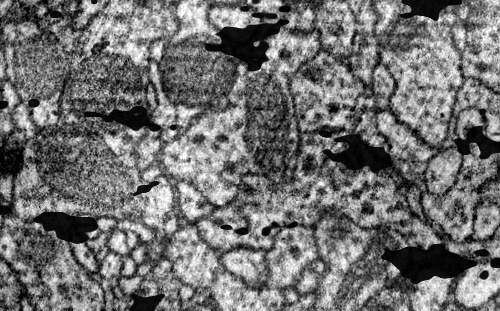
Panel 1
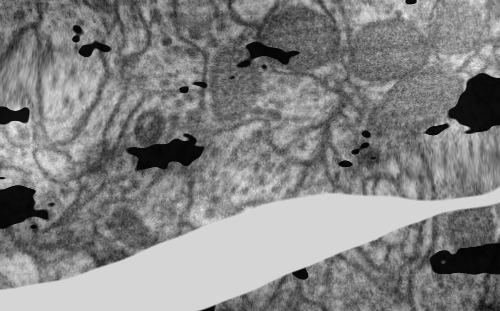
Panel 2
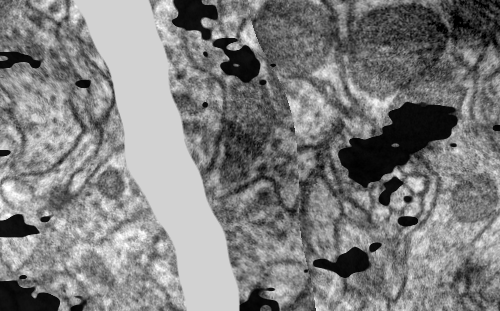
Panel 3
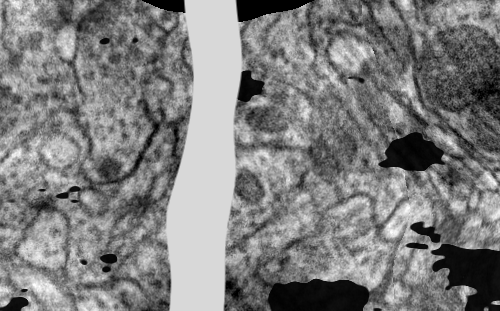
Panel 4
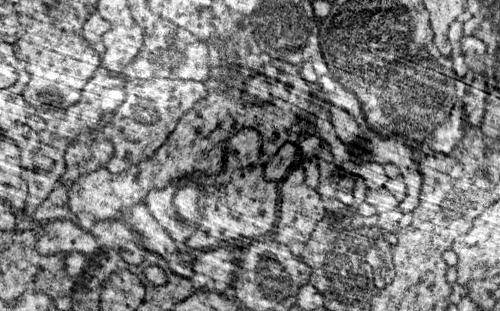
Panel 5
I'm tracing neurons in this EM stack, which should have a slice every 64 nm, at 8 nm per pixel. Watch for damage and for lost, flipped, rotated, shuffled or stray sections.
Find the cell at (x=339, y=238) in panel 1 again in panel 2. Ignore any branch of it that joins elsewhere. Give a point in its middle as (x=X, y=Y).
(x=145, y=228)

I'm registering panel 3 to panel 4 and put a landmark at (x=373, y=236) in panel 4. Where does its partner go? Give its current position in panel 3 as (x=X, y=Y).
(x=289, y=220)

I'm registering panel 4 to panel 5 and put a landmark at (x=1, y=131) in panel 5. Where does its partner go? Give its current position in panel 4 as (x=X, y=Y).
(x=50, y=206)

